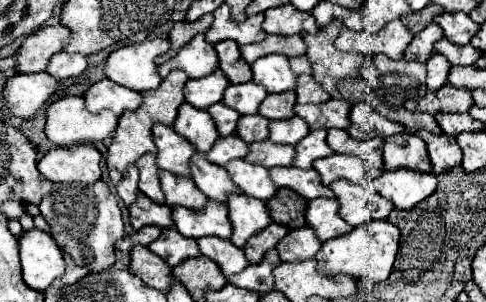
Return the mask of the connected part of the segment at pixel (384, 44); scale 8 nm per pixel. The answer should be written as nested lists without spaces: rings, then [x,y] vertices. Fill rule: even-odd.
[[[402,20],[390,22],[390,26],[382,28],[378,34],[370,32],[352,32],[342,30],[336,38],[336,48],[340,52],[358,52],[364,56],[386,54],[392,60],[402,60],[406,46],[412,42],[410,30],[402,24]]]

